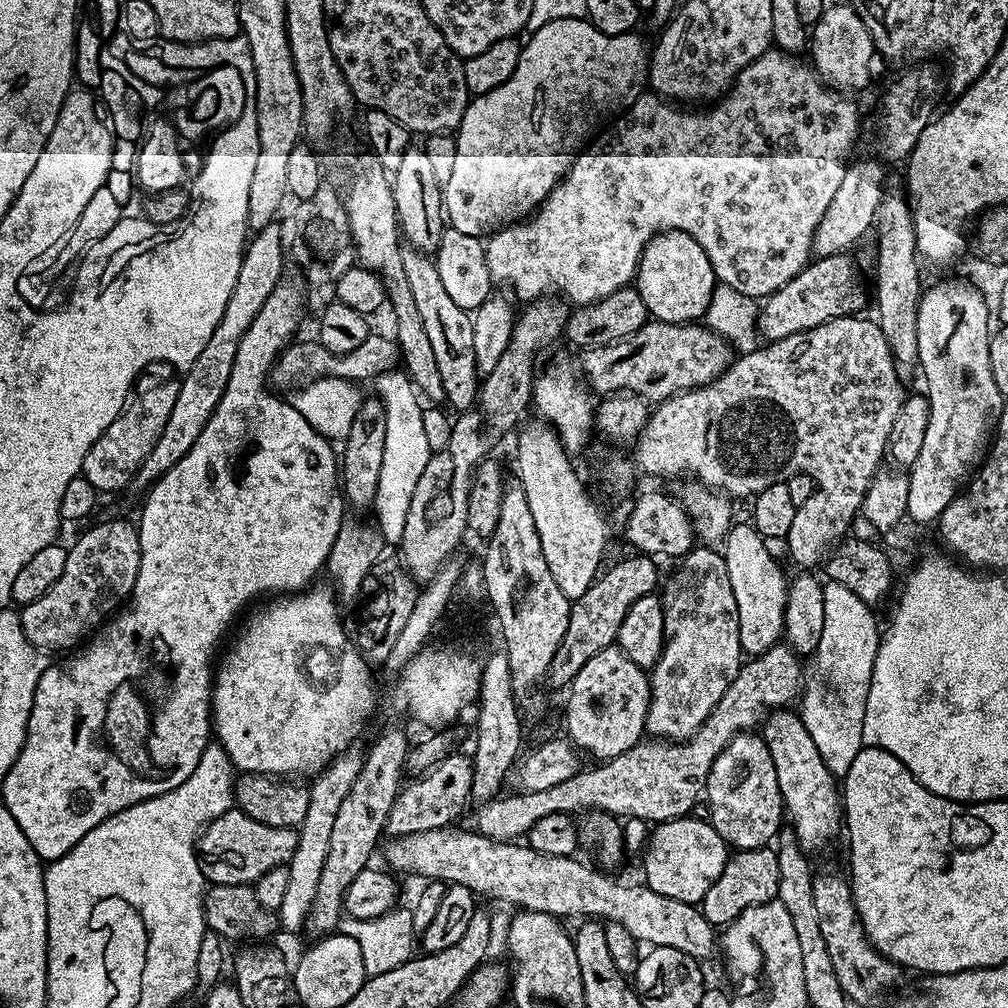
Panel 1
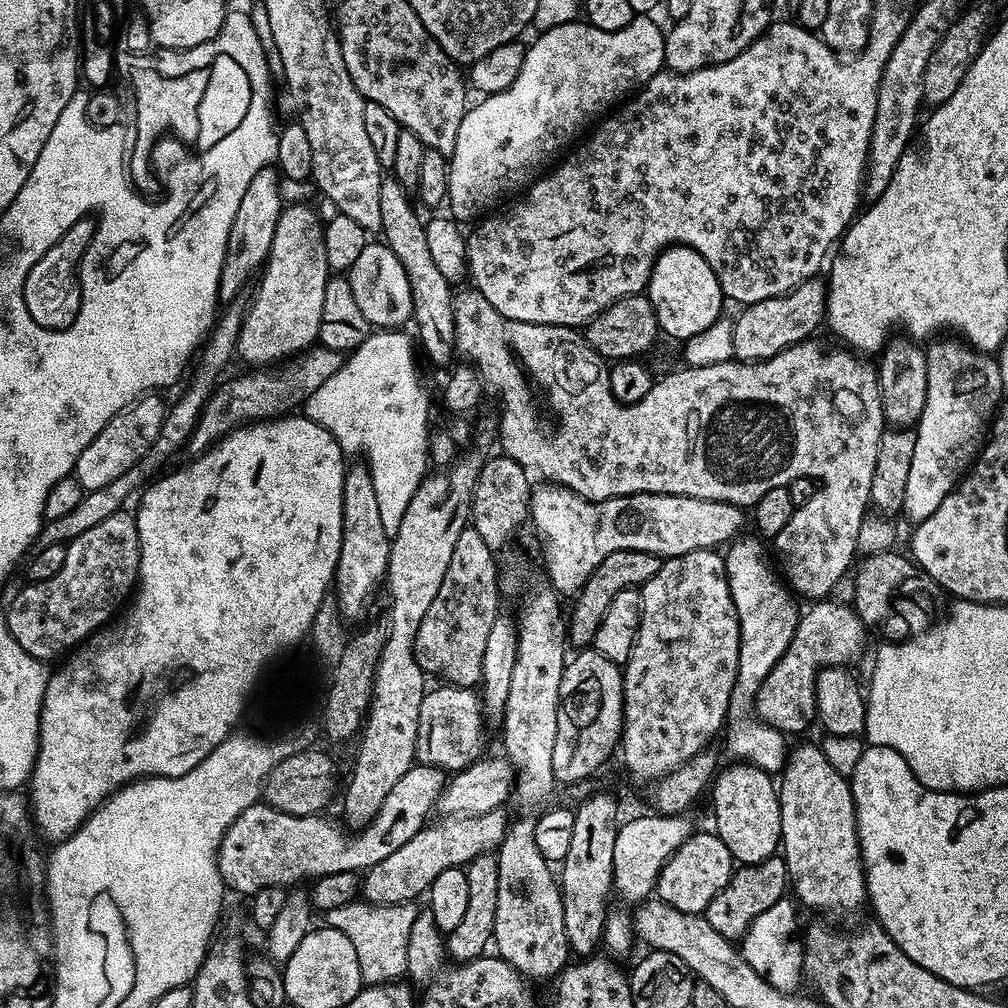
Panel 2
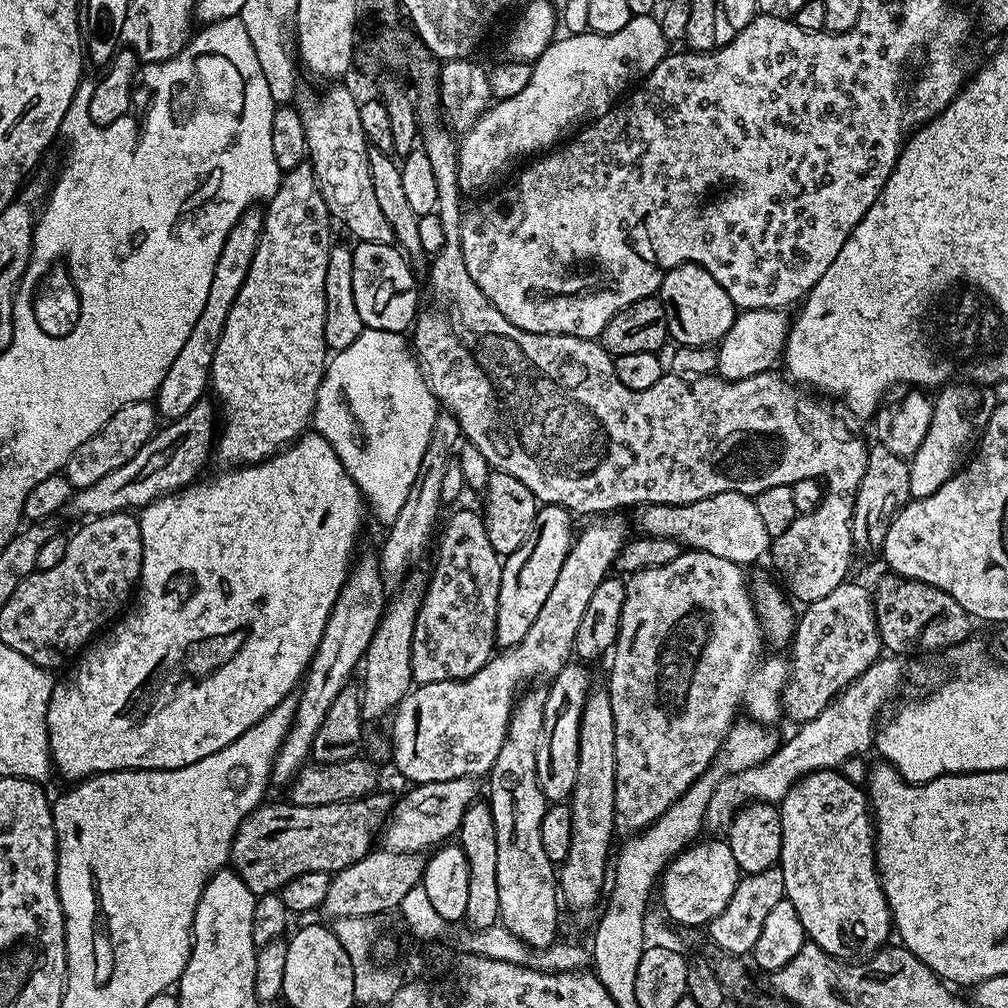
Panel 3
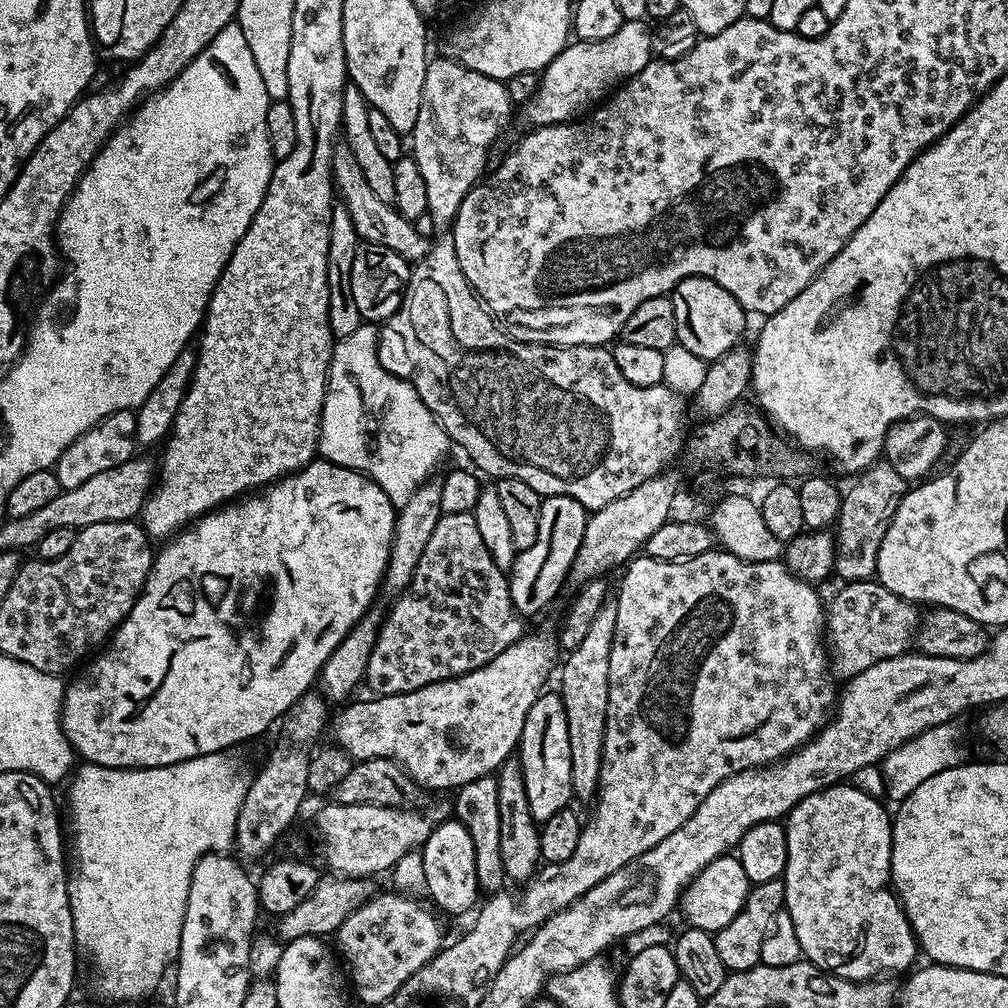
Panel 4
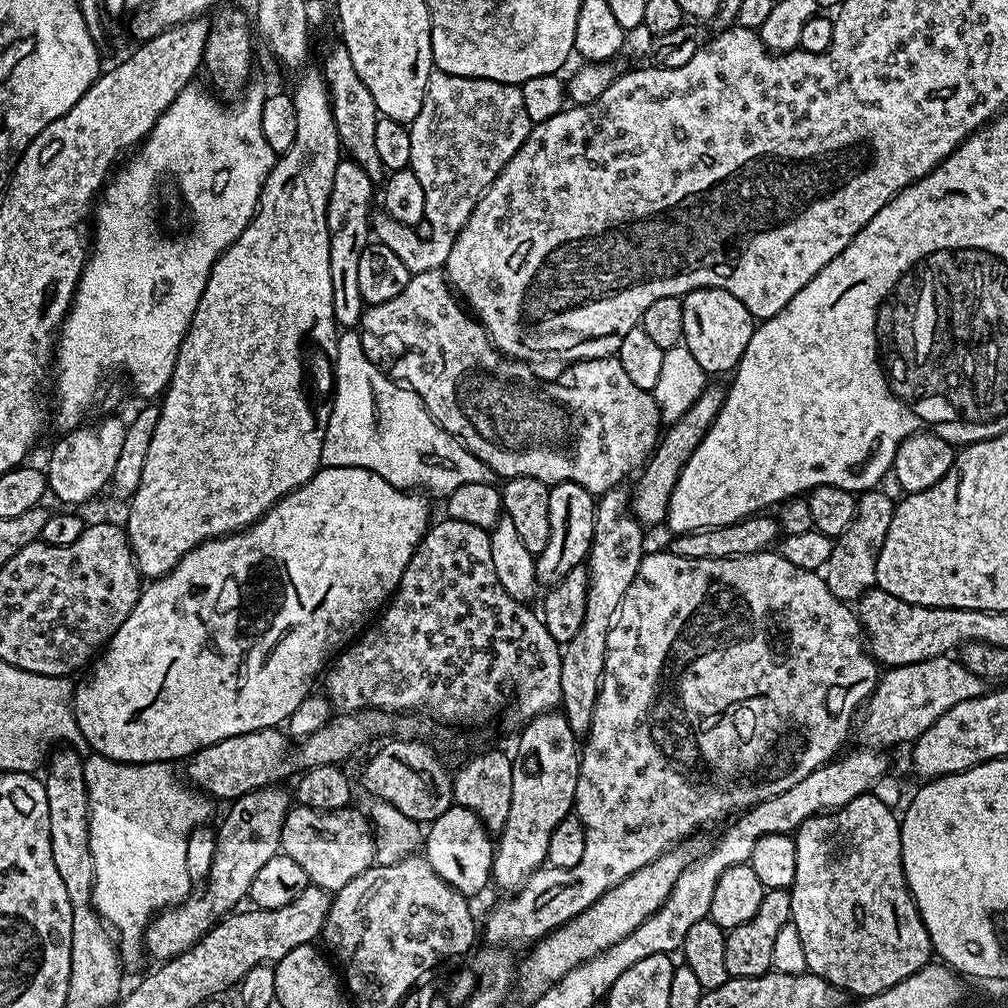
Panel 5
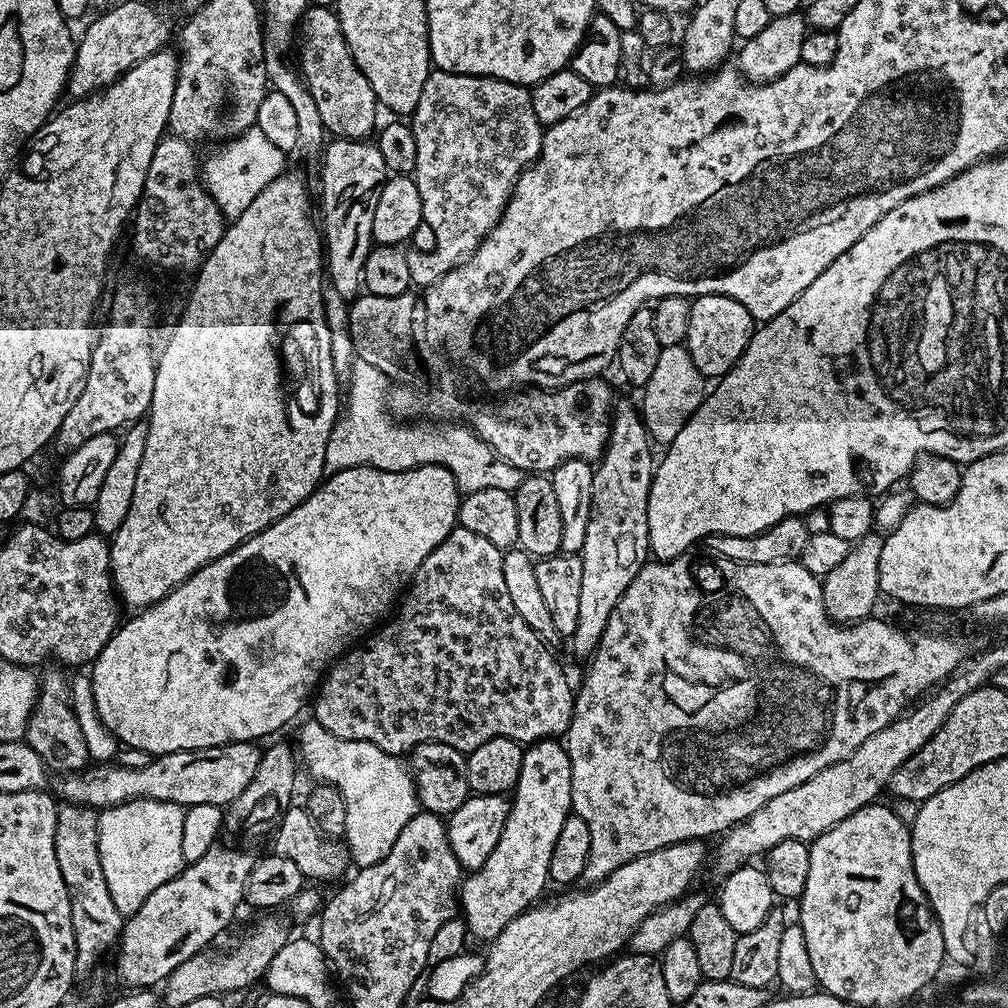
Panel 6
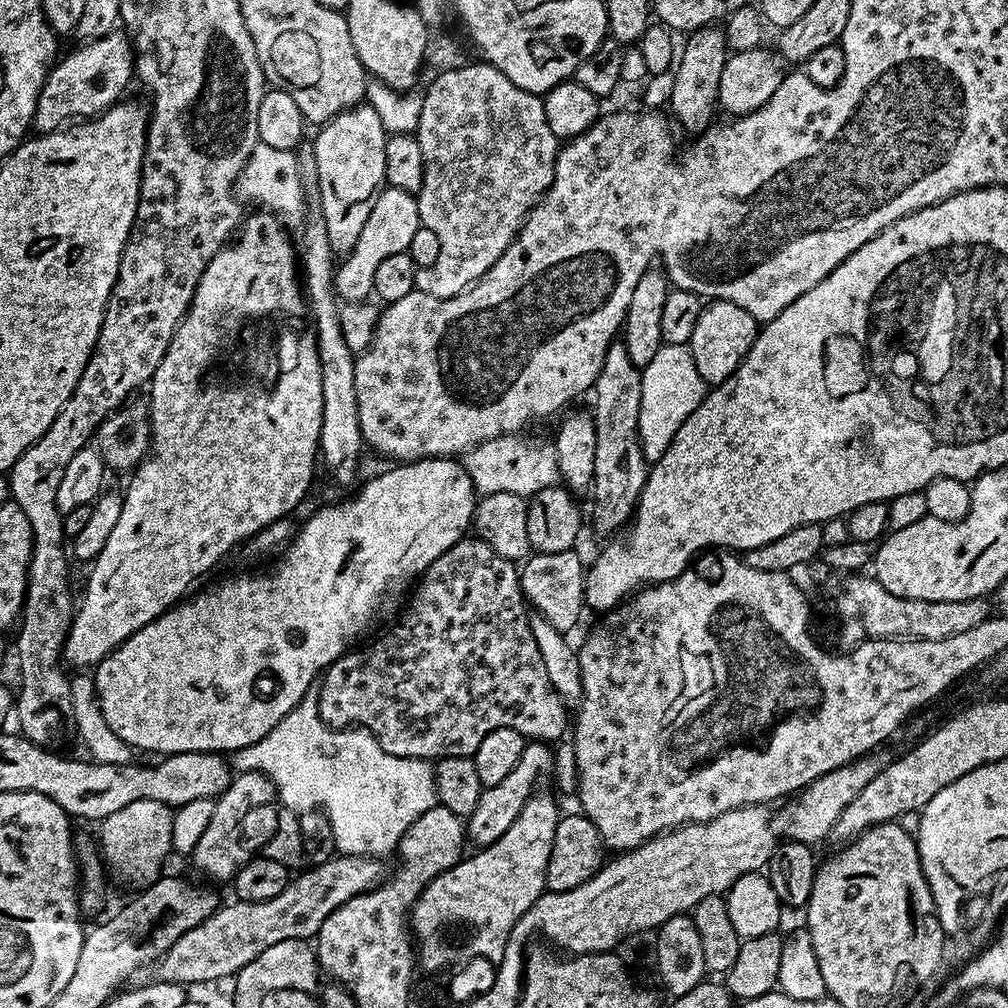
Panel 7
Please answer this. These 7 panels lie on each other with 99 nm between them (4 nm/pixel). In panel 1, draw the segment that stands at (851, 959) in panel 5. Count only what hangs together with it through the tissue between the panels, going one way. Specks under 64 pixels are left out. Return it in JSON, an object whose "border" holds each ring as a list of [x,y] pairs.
{"border":[[[773,710],[762,721],[762,735],[770,759],[774,761],[774,774],[778,774],[778,790],[784,799],[784,810],[790,831],[796,836],[800,849],[813,854],[842,832],[842,792],[837,777],[822,762],[818,746],[814,746],[810,733],[799,714],[792,710]]]}

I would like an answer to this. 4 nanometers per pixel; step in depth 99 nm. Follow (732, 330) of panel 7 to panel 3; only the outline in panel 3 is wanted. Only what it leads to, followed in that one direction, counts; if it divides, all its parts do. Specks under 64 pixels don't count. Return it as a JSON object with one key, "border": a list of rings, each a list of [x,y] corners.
{"border":[[[683,264],[663,273],[658,299],[664,303],[668,319],[668,335],[685,348],[707,348],[715,345],[736,321],[736,303],[718,286],[718,282],[701,264]]]}

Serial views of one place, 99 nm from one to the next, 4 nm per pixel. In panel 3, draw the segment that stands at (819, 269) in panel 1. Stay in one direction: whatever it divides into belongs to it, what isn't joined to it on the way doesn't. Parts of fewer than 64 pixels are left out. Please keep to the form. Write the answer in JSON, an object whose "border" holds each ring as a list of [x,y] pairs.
{"border":[[[750,308],[741,311],[730,330],[726,330],[724,337],[718,341],[715,375],[722,380],[741,380],[754,374],[773,371],[788,341],[788,314],[778,308]]]}

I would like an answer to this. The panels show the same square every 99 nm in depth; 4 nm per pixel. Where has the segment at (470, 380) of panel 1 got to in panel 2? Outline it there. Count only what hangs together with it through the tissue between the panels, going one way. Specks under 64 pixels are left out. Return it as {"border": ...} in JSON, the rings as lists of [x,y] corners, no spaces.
{"border":[[[384,178],[381,182],[381,186],[379,187],[379,213],[381,215],[381,226],[379,231],[384,234],[382,236],[383,243],[387,244],[390,250],[394,250],[394,254],[398,258],[398,262],[402,262],[402,270],[406,270],[406,278],[410,278],[410,290],[412,291],[412,314],[411,319],[416,320],[416,332],[415,335],[418,337],[418,344],[421,349],[422,347],[428,351],[428,356],[433,360],[436,364],[448,364],[451,365],[453,363],[452,356],[455,357],[457,355],[456,351],[456,323],[454,322],[454,306],[452,305],[452,297],[454,295],[454,288],[451,283],[448,282],[446,278],[442,276],[441,271],[438,270],[437,263],[434,262],[433,255],[430,254],[429,243],[426,242],[426,230],[425,230],[425,221],[421,218],[418,213],[416,213],[417,205],[414,203],[412,205],[412,200],[410,197],[409,189],[405,188],[403,184],[400,183],[399,180],[395,178]]]}

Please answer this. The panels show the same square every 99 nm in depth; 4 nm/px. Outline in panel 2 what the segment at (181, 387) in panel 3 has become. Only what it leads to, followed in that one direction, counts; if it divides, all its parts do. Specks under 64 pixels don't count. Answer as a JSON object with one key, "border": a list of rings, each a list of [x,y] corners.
{"border":[[[269,166],[258,170],[254,178],[250,178],[250,186],[246,186],[246,194],[242,194],[242,202],[234,214],[234,222],[230,225],[230,234],[226,237],[226,258],[222,262],[222,274],[218,278],[218,297],[221,301],[231,302],[241,295],[240,291],[248,284],[248,279],[255,277],[264,261],[270,254],[270,246],[274,242],[274,230],[278,226],[278,218],[282,211],[280,204],[280,184],[282,177],[275,167]]]}

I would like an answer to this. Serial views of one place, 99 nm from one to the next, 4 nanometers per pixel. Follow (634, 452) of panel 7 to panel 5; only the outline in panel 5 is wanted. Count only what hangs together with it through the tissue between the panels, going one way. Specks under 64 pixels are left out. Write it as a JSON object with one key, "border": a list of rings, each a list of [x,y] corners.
{"border":[[[627,487],[611,488],[596,500],[596,532],[592,536],[592,548],[588,552],[588,589],[586,590],[586,618],[570,642],[563,645],[562,658],[562,711],[570,730],[577,737],[588,735],[594,706],[600,693],[606,662],[606,638],[616,617],[622,594],[634,582],[640,560],[646,555],[644,532],[639,520],[630,511],[630,492]]]}

